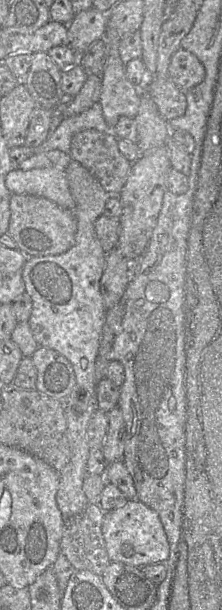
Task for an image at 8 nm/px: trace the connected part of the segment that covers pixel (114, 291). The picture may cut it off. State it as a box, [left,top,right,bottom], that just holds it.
[100,247,132,309]

